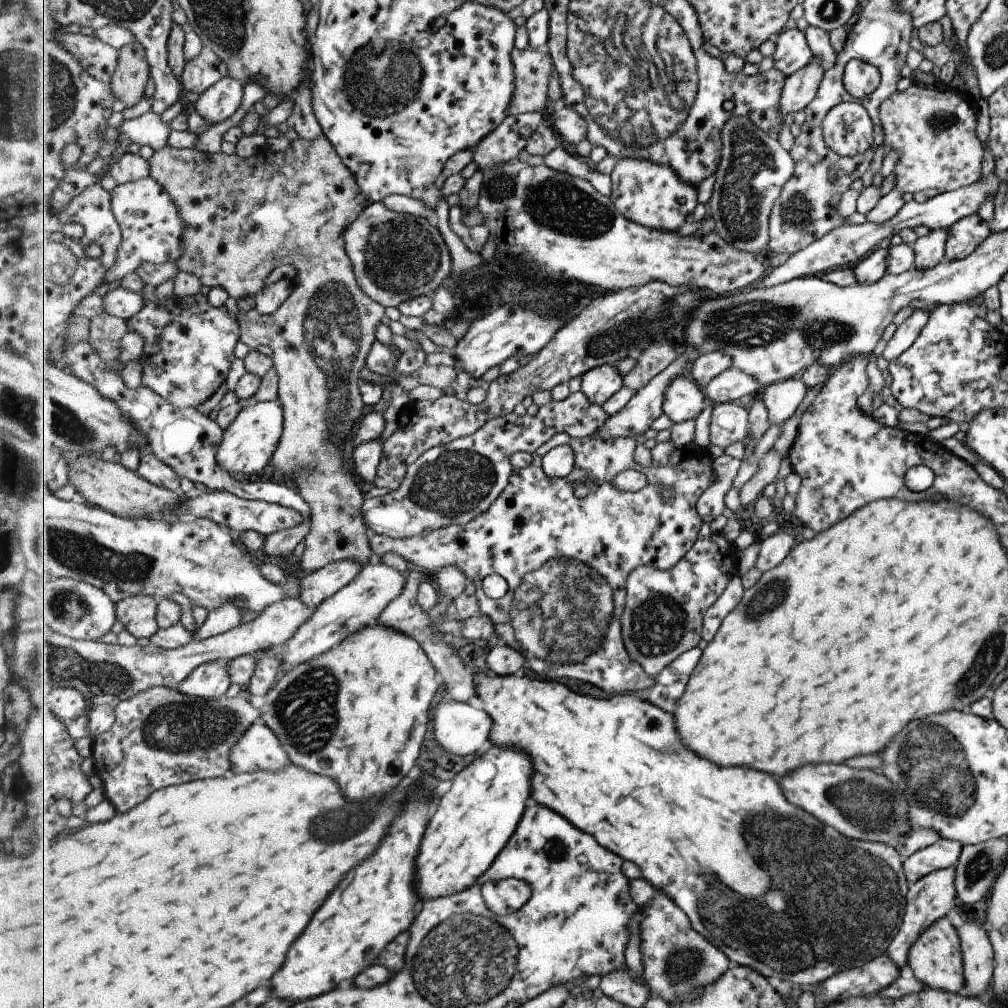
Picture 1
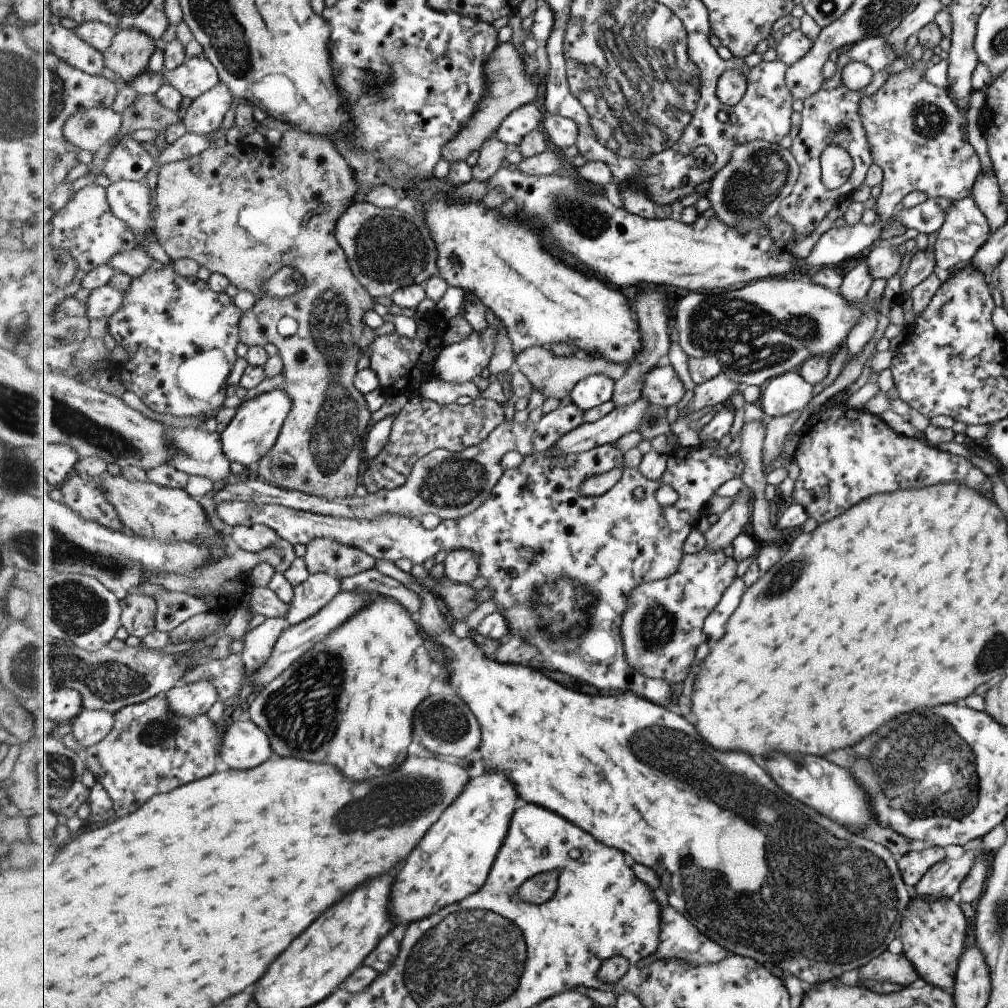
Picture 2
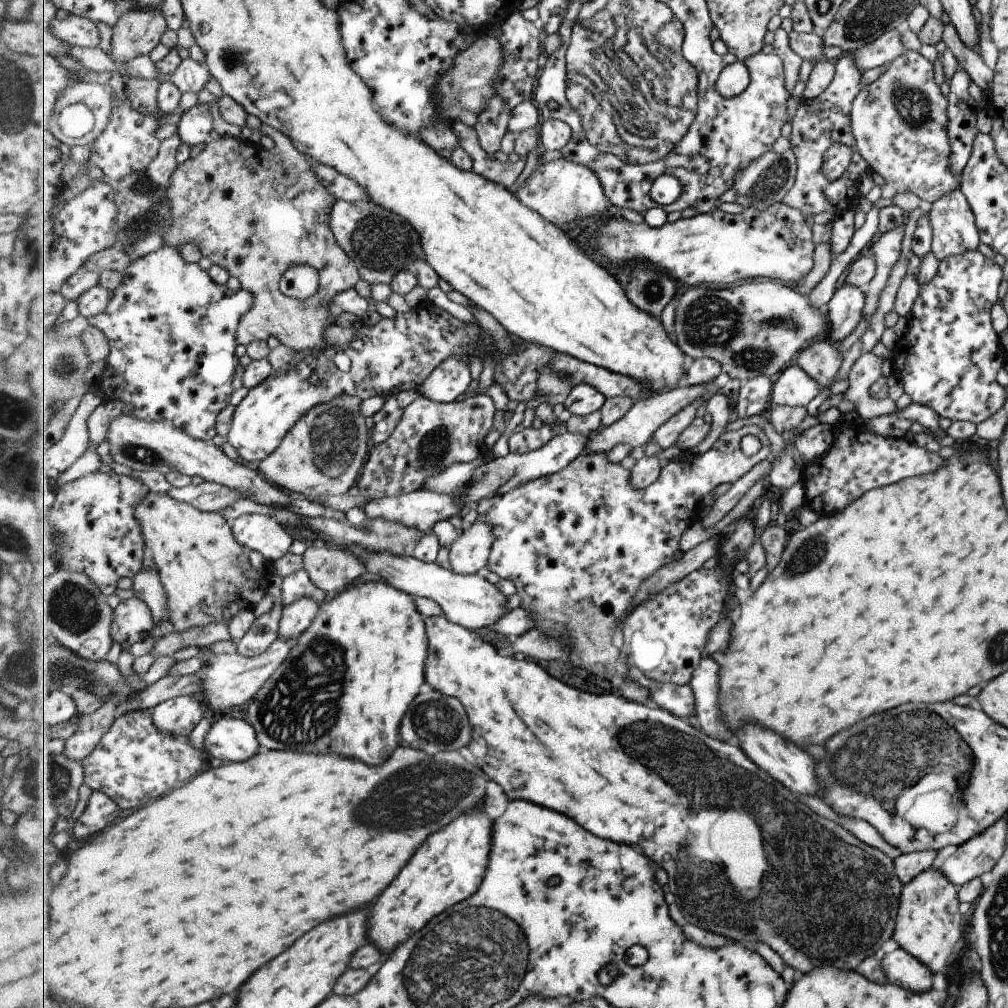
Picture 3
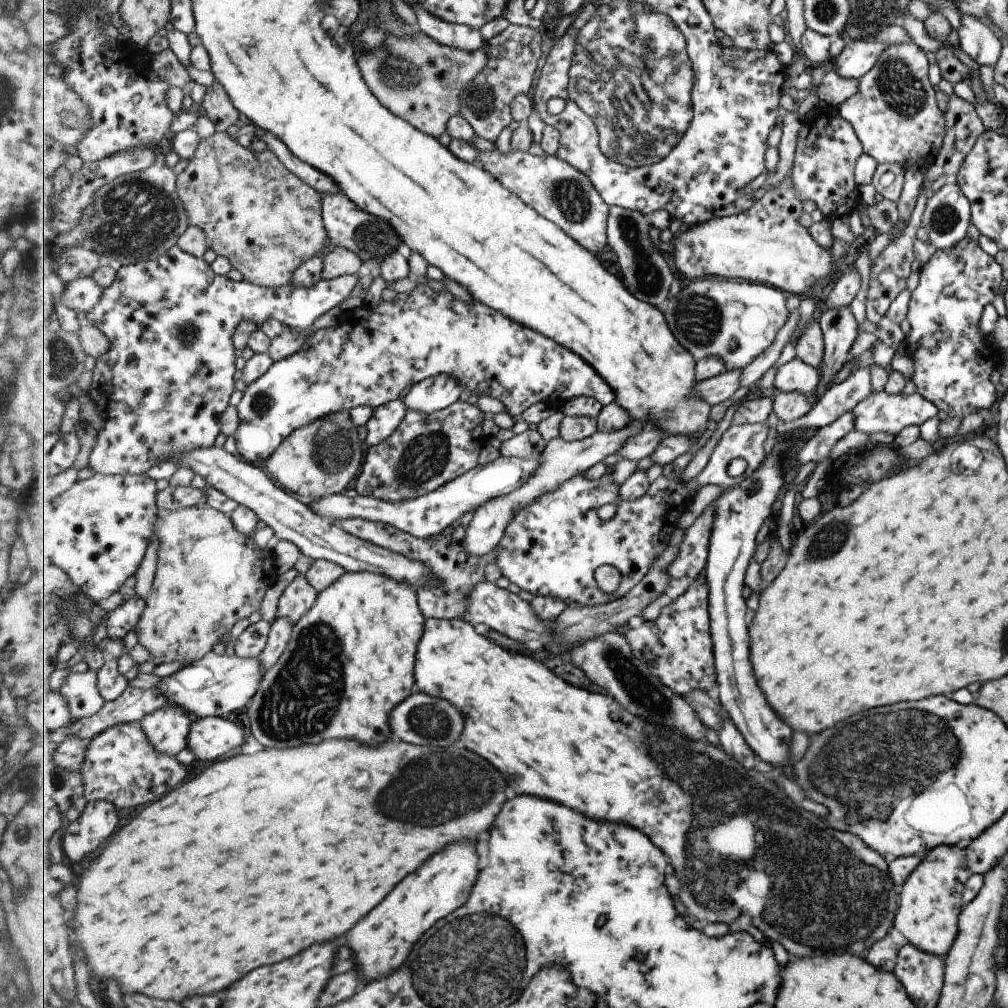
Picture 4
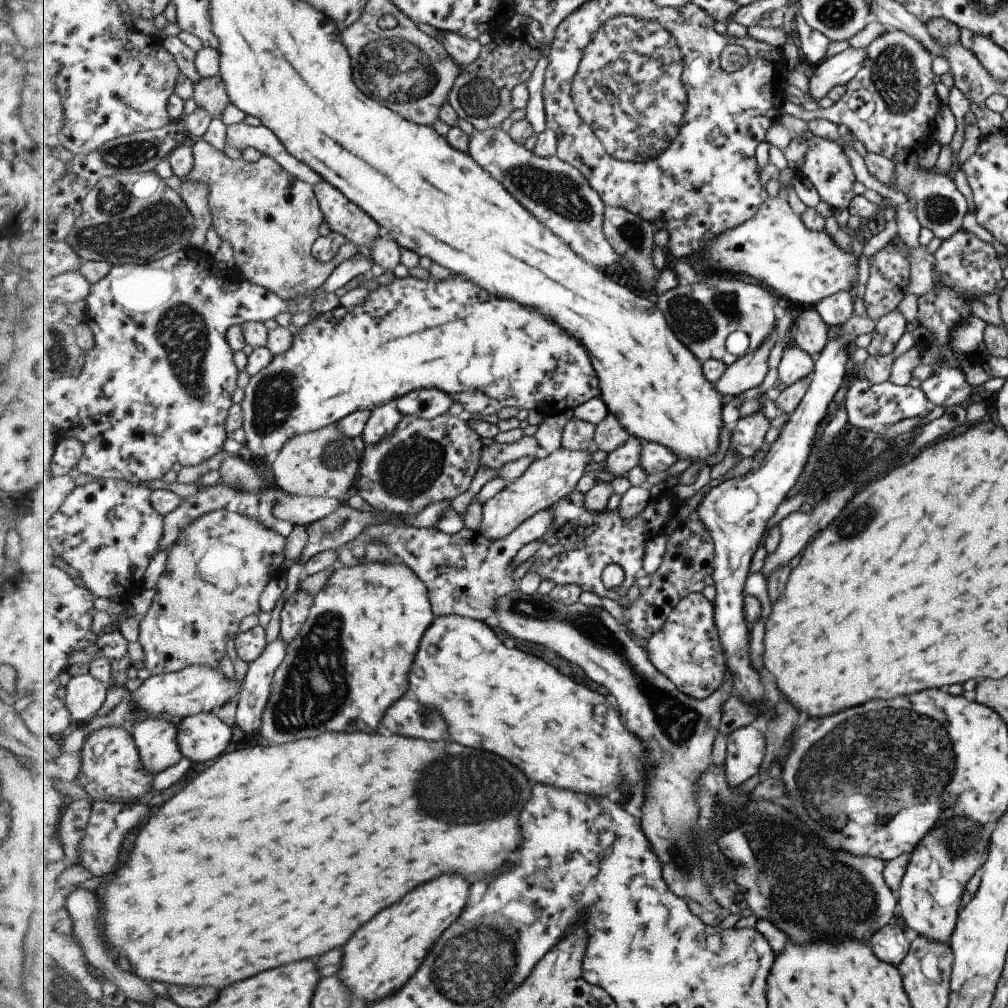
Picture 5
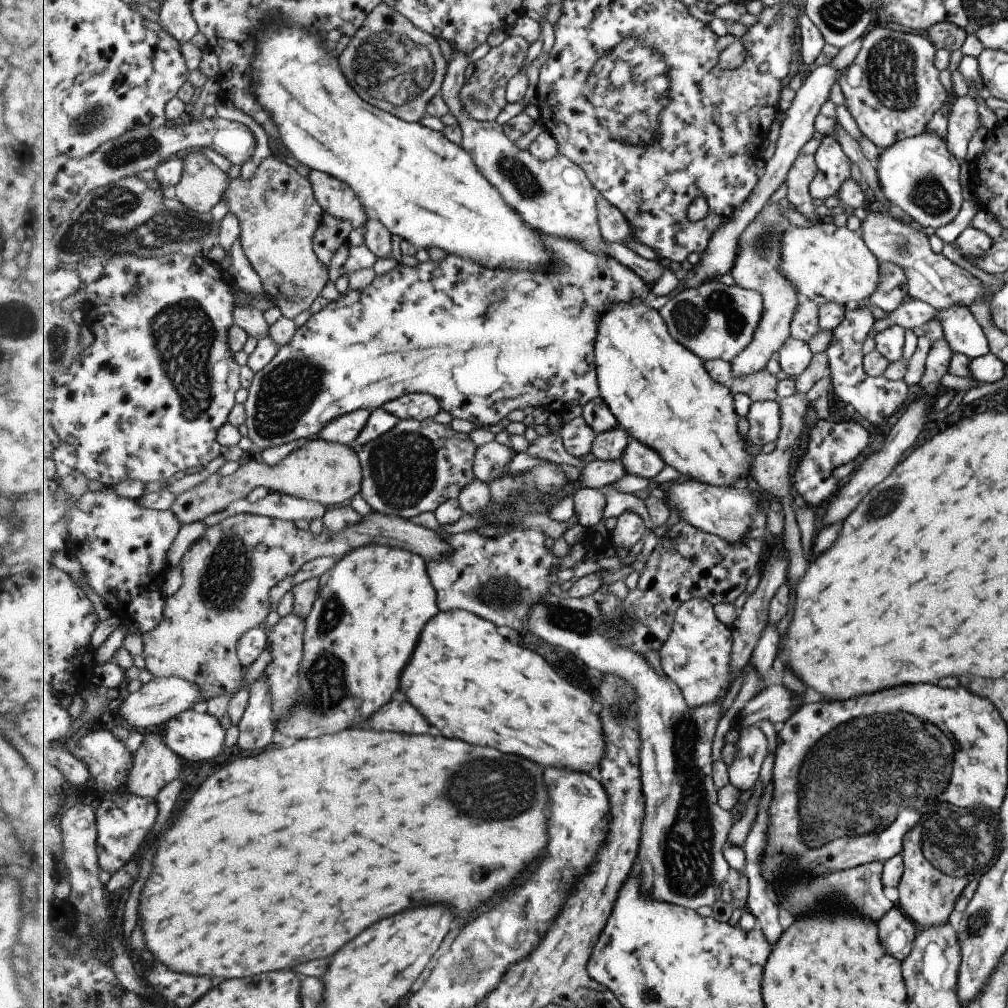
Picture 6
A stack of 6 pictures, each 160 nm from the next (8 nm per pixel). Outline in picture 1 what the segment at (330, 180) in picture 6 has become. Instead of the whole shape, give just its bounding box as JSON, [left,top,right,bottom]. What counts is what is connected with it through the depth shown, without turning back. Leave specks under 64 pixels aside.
[345,201,453,309]

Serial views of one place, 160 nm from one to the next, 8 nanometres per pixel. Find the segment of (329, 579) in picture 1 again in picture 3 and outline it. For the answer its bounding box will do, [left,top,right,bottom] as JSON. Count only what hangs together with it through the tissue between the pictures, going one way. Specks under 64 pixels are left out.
[279,598,321,639]

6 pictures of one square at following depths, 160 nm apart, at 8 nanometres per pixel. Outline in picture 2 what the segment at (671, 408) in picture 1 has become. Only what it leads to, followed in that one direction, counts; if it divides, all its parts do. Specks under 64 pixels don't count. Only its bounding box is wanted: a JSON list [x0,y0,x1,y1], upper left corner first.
[641,363,690,408]

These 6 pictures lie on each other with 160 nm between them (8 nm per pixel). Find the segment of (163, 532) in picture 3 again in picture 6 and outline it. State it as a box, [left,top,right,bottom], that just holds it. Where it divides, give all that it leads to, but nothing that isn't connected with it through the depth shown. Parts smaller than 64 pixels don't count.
[142,512,454,702]

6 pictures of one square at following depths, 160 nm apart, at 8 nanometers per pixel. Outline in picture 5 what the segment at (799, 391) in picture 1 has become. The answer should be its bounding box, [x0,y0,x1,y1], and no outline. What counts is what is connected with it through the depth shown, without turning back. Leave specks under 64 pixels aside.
[777,330,814,386]

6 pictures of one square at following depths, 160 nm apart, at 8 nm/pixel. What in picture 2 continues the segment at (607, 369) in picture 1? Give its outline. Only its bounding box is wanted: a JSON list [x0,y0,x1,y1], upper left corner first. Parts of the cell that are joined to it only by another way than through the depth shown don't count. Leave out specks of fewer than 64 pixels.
[570,374,616,411]

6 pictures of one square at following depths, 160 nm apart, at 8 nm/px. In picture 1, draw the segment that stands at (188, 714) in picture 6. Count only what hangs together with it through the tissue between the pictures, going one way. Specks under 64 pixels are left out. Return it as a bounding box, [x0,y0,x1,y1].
[231,720,292,774]

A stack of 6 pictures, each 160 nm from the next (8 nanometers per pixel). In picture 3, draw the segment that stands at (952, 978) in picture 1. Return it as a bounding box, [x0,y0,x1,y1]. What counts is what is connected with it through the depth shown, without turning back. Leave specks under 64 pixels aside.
[891,866,966,974]

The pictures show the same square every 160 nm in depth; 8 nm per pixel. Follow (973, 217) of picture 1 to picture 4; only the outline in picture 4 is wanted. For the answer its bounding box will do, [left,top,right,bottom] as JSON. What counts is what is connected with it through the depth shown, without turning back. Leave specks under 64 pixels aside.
[920,181,970,250]

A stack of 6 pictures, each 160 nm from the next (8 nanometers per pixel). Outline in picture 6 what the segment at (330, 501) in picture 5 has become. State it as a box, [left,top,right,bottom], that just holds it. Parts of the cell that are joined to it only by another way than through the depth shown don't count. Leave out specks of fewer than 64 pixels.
[205,493,326,526]

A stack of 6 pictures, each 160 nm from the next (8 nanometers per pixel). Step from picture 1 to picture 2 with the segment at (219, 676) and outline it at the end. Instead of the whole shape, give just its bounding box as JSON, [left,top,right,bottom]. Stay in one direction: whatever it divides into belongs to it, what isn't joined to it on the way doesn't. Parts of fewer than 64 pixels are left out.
[166,680,220,716]

